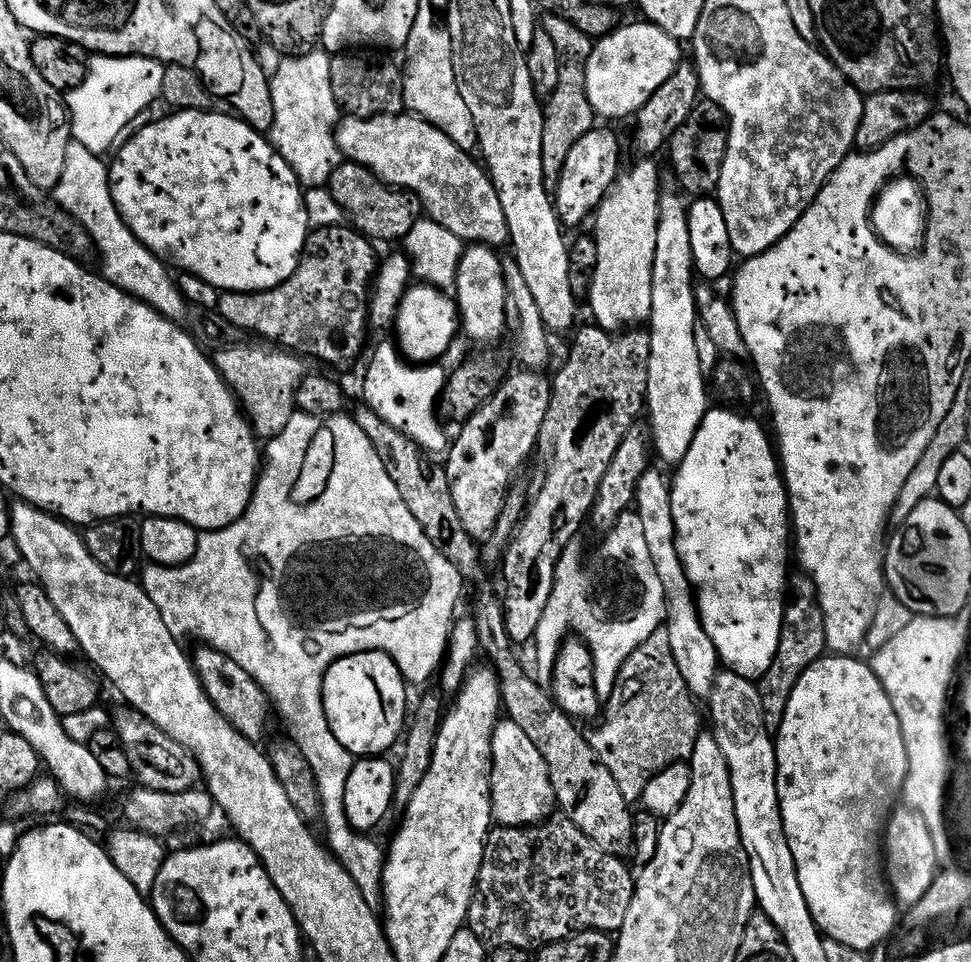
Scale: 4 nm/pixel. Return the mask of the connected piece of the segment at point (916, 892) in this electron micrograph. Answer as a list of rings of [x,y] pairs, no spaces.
[[[907,806],[893,812],[884,834],[882,848],[886,853],[886,879],[893,897],[904,906],[916,904],[922,898],[922,894],[930,890],[938,871],[938,853],[930,830],[920,813]]]

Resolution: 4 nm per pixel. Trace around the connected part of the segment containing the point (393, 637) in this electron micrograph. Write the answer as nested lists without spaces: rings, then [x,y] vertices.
[[[297,410],[290,418],[290,422],[286,422],[286,430],[282,430],[282,434],[267,441],[256,488],[252,492],[252,501],[248,503],[242,518],[238,518],[238,522],[217,532],[203,533],[190,563],[177,568],[163,568],[160,564],[149,563],[147,567],[143,569],[144,593],[148,595],[150,602],[154,602],[154,606],[158,606],[158,614],[162,614],[162,622],[166,622],[170,634],[174,634],[177,638],[189,636],[192,640],[200,640],[196,642],[201,645],[218,649],[234,662],[238,662],[238,666],[242,666],[246,674],[250,674],[264,687],[275,711],[276,708],[280,711],[281,718],[292,730],[291,739],[295,740],[302,754],[306,754],[306,762],[310,762],[314,778],[318,778],[318,794],[322,802],[322,828],[328,831],[327,847],[341,866],[349,874],[354,874],[354,882],[362,884],[362,890],[366,890],[365,898],[370,898],[370,901],[382,900],[382,894],[374,892],[382,892],[378,887],[378,876],[384,876],[385,849],[383,847],[380,849],[372,838],[357,832],[350,818],[346,818],[346,781],[350,778],[354,757],[351,752],[344,749],[342,742],[338,742],[338,738],[334,738],[330,722],[326,722],[324,709],[326,670],[330,670],[330,666],[338,658],[346,658],[350,654],[384,652],[390,658],[394,658],[394,662],[400,667],[400,673],[404,675],[409,685],[424,684],[432,675],[433,679],[446,659],[448,638],[452,634],[452,626],[458,616],[456,603],[460,600],[460,591],[466,588],[466,581],[461,578],[458,570],[454,570],[454,566],[450,566],[450,562],[438,550],[436,542],[426,538],[422,526],[418,526],[418,518],[414,518],[414,514],[410,514],[410,506],[402,502],[402,494],[398,494],[394,478],[386,474],[386,466],[382,466],[382,458],[378,458],[378,450],[374,450],[370,438],[362,434],[362,430],[351,415],[311,416]]]

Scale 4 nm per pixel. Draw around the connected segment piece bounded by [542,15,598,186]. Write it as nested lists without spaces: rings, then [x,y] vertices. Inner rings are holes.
[[[545,15],[542,27],[550,38],[554,38],[554,46],[558,46],[558,54],[566,58],[566,63],[560,69],[558,78],[558,90],[543,105],[544,129],[542,130],[542,170],[544,171],[544,183],[555,186],[562,178],[563,167],[566,166],[566,158],[578,138],[586,138],[592,128],[597,127],[598,117],[590,106],[590,98],[586,92],[584,81],[584,66],[588,55],[592,52],[593,37],[582,34],[574,22],[566,22],[561,16]]]

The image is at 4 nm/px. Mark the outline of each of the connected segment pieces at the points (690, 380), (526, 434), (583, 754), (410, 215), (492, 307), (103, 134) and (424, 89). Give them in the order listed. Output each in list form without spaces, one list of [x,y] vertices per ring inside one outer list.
[[[665,191],[660,197],[660,221],[658,222],[658,250],[654,254],[654,278],[652,279],[652,319],[650,321],[650,370],[648,371],[648,398],[646,401],[647,415],[652,415],[652,428],[650,427],[650,438],[654,443],[654,452],[661,456],[671,466],[680,465],[686,458],[686,450],[690,450],[690,442],[694,442],[694,434],[698,434],[700,423],[704,421],[710,401],[710,384],[706,379],[706,373],[702,370],[702,362],[698,362],[698,346],[694,343],[694,330],[698,323],[696,310],[696,287],[694,283],[694,269],[692,267],[692,251],[690,250],[690,226],[688,225],[688,208],[683,195],[675,196],[674,193]]]
[[[519,370],[512,377],[505,379],[497,388],[487,404],[480,407],[468,420],[463,421],[461,430],[451,441],[446,453],[446,471],[448,481],[454,494],[454,506],[458,510],[458,518],[462,518],[462,526],[466,526],[466,534],[477,542],[487,542],[496,530],[496,523],[504,509],[505,499],[513,487],[512,479],[516,471],[528,460],[531,452],[537,451],[540,443],[542,422],[546,422],[546,410],[550,410],[552,401],[552,382],[547,375]]]
[[[492,592],[482,593],[476,600],[474,619],[483,655],[496,659],[503,711],[529,735],[542,758],[546,759],[557,805],[563,810],[561,813],[574,822],[604,853],[627,859],[632,853],[634,840],[635,815],[633,809],[630,810],[631,803],[623,797],[618,782],[598,758],[589,737],[576,728],[577,723],[560,709],[552,694],[540,686],[541,681],[535,675],[532,677],[516,661],[517,649],[506,630],[503,599],[497,593],[496,596]]]
[[[340,163],[338,170],[334,170],[334,174],[328,179],[326,187],[334,194],[334,202],[342,206],[351,227],[373,242],[403,241],[422,218],[421,203],[415,192],[385,184],[371,170],[358,163]]]
[[[468,246],[458,266],[458,278],[454,299],[460,314],[462,332],[476,344],[492,344],[506,336],[508,315],[506,314],[506,278],[504,260],[496,257],[495,247]]]
[[[95,55],[89,59],[86,79],[80,87],[65,95],[65,104],[72,125],[75,143],[85,146],[91,153],[99,156],[107,155],[114,139],[124,126],[138,114],[149,109],[161,95],[162,80],[165,78],[165,65],[159,60],[147,59],[145,56],[115,57]]]
[[[423,30],[412,32],[406,45],[407,52],[408,61],[402,64],[405,109],[411,115],[432,124],[456,146],[471,153],[478,144],[474,114],[470,114],[470,106],[466,106],[462,90],[458,90],[450,34],[446,30],[432,32],[429,36]]]

